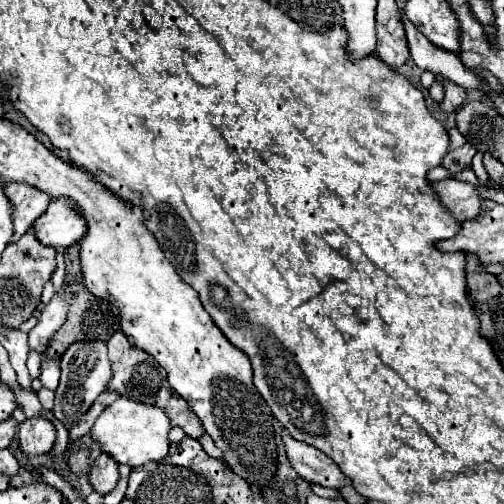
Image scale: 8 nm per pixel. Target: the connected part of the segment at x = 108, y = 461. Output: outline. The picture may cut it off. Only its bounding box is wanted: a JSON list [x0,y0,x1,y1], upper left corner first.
[88,454,118,496]

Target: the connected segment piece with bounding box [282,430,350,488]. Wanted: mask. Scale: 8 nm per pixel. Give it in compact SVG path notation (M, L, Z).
M286 430L282 432L282 440L286 446L288 462L306 482L316 482L326 488L340 488L350 484L350 480L344 478L344 474L336 468L336 464L332 464L328 456L324 456L324 452L294 440Z

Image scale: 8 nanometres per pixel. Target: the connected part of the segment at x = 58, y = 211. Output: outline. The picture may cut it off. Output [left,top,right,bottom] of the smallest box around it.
[32,198,86,250]

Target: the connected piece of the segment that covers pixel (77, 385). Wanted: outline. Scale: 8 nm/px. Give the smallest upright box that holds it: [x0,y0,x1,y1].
[52,342,112,428]

